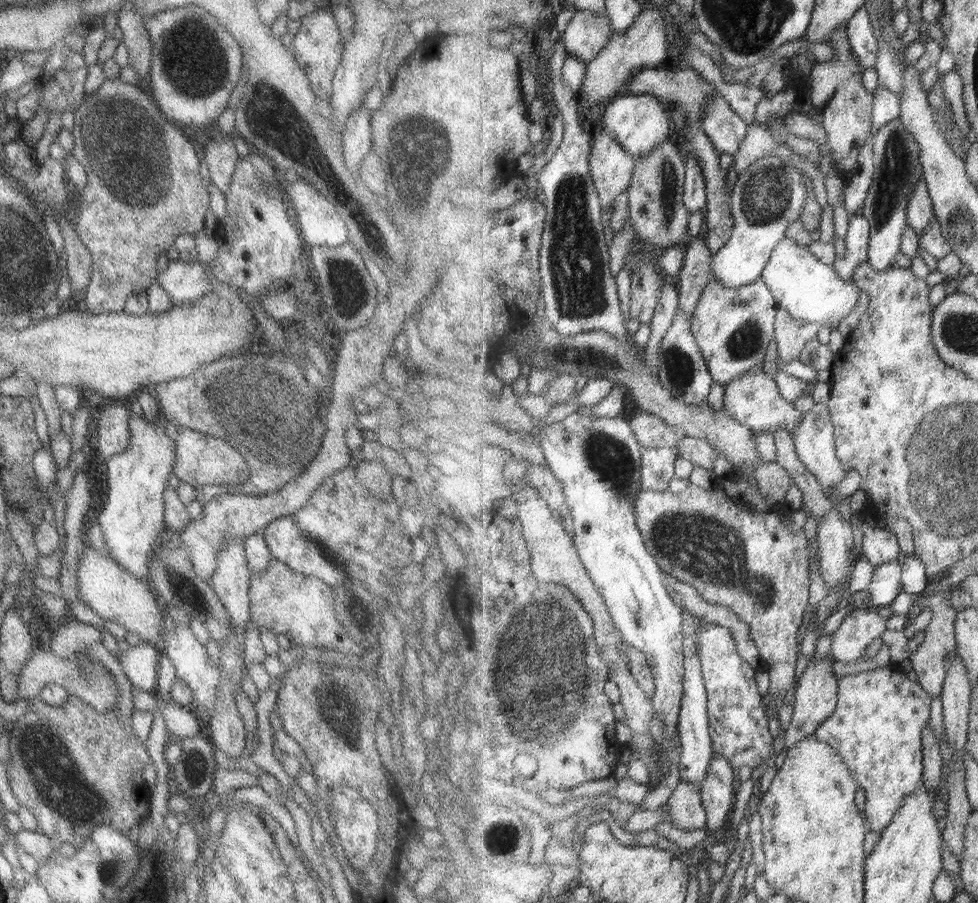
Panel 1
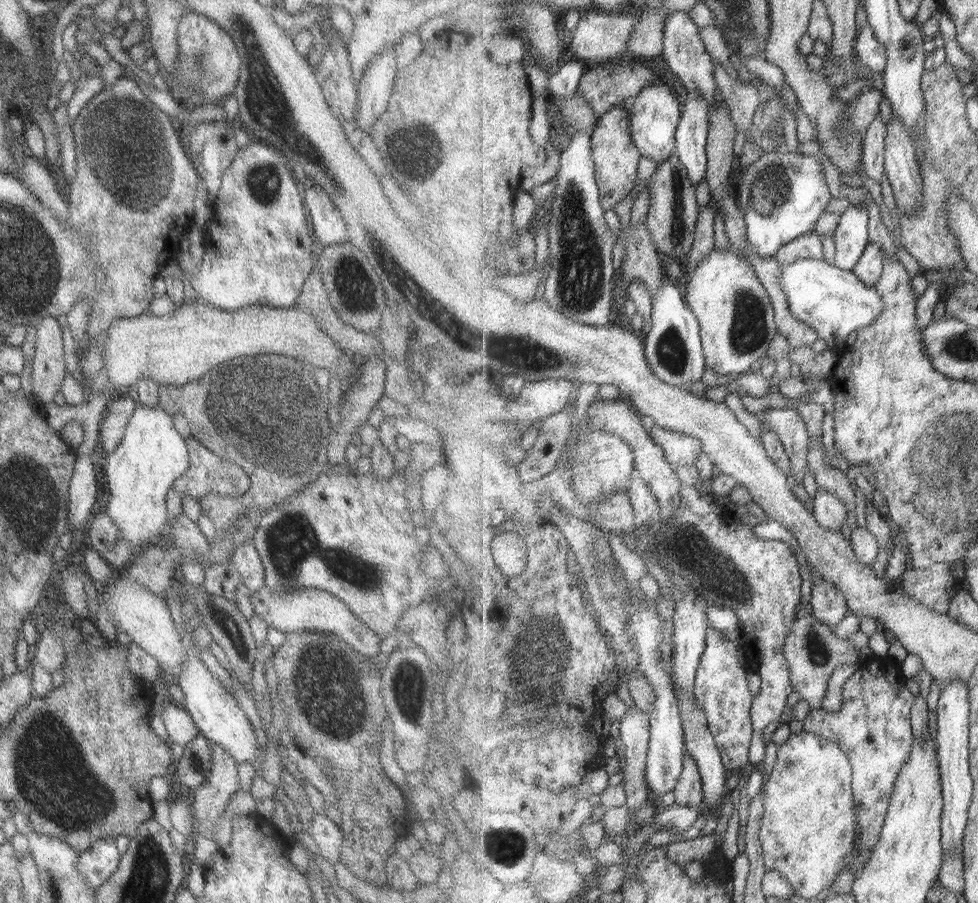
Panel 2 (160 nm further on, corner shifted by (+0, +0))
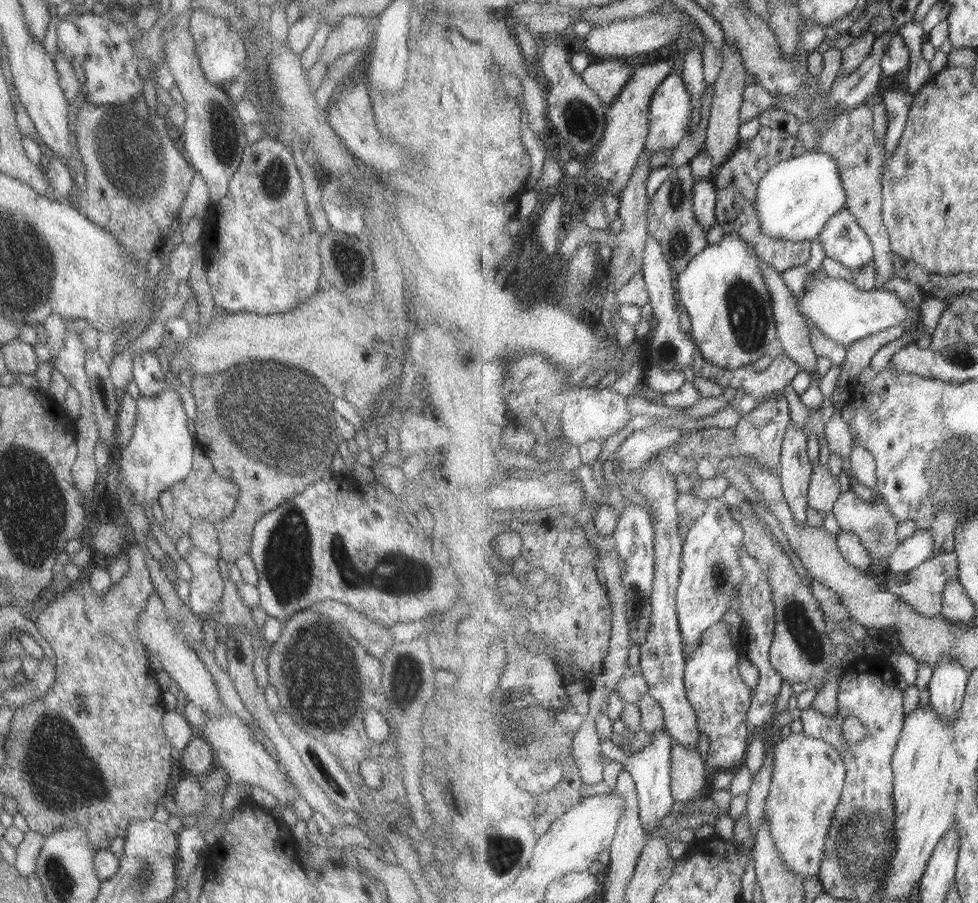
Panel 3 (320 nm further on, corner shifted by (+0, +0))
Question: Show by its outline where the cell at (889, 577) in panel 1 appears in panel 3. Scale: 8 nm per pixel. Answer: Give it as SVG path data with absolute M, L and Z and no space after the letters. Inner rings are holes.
M919 529L902 541L895 555L889 558L887 572L907 572L918 568L937 554L932 531Z

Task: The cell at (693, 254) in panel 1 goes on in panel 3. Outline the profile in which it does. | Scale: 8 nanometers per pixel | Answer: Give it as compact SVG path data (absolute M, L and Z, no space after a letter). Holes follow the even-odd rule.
M712 177L697 179L694 182L693 205L695 215L708 232L712 224L717 221L717 213L715 213L717 189Z

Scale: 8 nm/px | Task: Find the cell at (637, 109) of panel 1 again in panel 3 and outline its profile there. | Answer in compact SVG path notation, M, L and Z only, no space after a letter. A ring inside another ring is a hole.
M674 72L667 77L665 81L653 95L651 99L651 127L649 127L649 137L647 137L646 149L651 152L666 151L667 149L675 149L677 144L687 136L691 119L694 115L694 105L691 104L691 92L685 85L682 74Z

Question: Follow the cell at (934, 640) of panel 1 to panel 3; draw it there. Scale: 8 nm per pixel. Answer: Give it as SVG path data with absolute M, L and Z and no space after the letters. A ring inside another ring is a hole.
M940 552L908 574L891 574L887 578L887 590L915 606L919 613L937 617L943 612L943 594L949 580L959 580L959 558L955 552Z

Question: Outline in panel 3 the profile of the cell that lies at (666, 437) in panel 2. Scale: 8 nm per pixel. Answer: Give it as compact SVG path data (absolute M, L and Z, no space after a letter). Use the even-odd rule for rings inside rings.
M783 392L765 396L749 413L741 415L738 423L730 428L710 427L693 429L676 442L675 451L688 459L719 459L725 457L749 456L769 469L778 471L782 459L782 444L791 425L791 408Z

